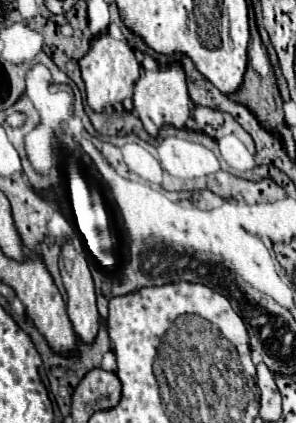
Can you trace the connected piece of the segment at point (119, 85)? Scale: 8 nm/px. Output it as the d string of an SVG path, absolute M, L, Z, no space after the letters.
M108 33L92 39L90 51L80 59L80 69L86 85L86 103L96 113L104 113L108 109L120 107L124 99L132 97L134 83L140 77L140 65L130 45L126 41L114 41Z

